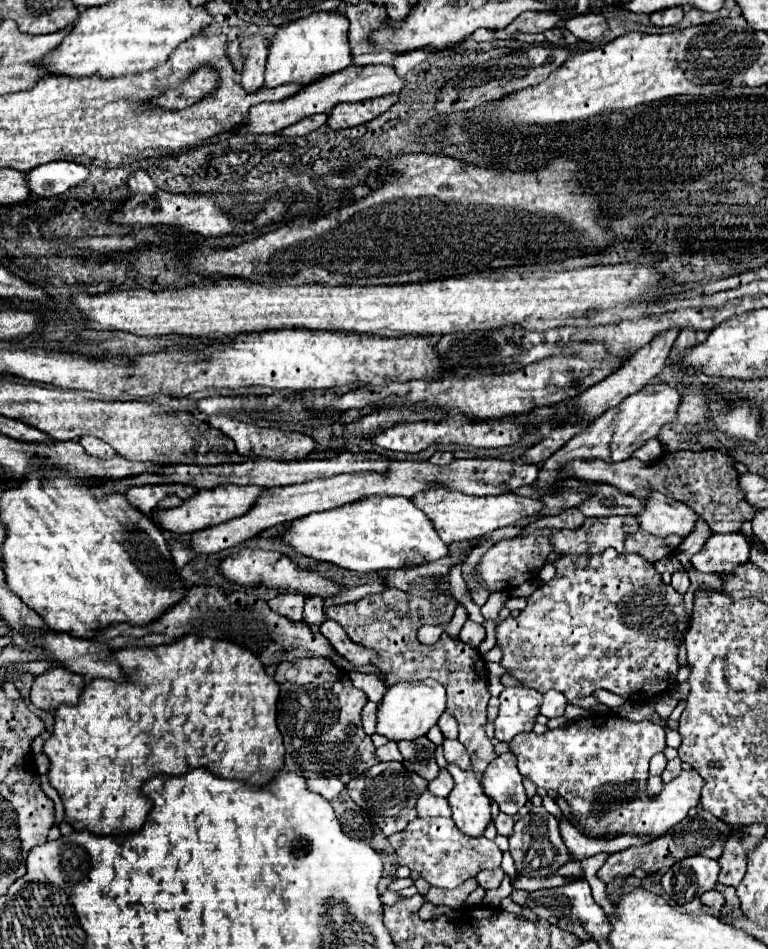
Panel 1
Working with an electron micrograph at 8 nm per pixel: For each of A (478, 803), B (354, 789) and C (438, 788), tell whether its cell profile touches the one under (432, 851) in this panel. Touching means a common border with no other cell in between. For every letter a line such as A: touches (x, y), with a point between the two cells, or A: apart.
A: touches (462, 832)
B: touches (403, 829)
C: apart

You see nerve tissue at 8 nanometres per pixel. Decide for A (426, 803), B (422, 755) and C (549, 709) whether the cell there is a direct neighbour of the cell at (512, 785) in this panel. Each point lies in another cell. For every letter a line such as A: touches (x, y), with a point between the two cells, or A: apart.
A: apart
B: apart
C: apart

